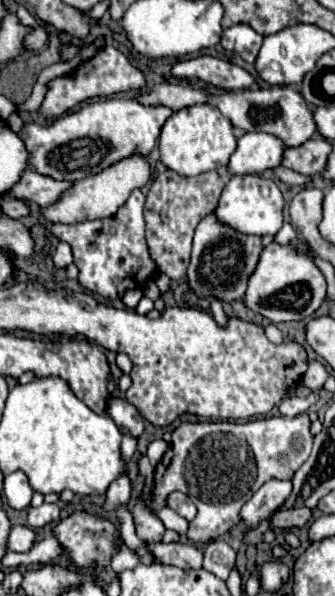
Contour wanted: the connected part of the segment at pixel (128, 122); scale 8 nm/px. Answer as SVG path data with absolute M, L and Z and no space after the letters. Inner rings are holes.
M110 98L84 104L78 112L70 112L46 126L24 124L22 140L30 152L34 168L56 180L82 180L98 174L108 166L130 158L148 156L158 142L160 128L172 114L168 106L144 106L134 98Z

